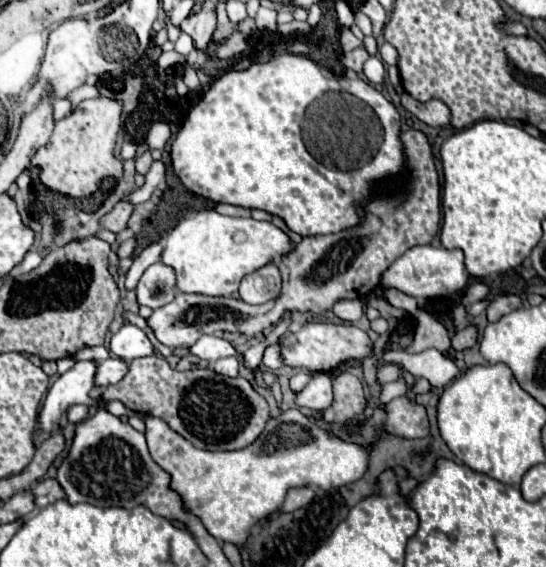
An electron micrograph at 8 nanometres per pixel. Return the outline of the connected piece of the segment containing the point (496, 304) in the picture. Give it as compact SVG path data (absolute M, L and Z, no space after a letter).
M516 294L498 296L498 298L492 300L490 306L488 306L488 320L490 320L490 322L496 322L496 318L500 318L500 316L504 316L504 314L508 314L508 312L520 308L520 306L522 306L522 302L520 302L520 298L518 298Z

